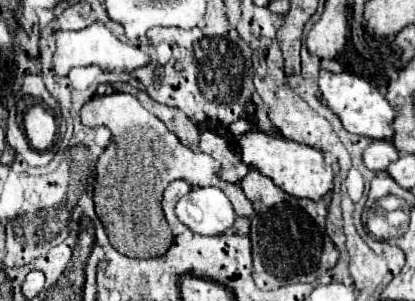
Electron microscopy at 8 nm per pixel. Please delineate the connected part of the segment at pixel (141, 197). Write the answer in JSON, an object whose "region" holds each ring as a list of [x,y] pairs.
{"region":[[[113,92],[109,96],[93,96],[81,108],[79,116],[81,116],[85,126],[107,126],[113,135],[112,143],[106,147],[97,160],[97,182],[95,182],[93,200],[95,200],[95,212],[105,226],[105,232],[109,236],[111,246],[117,252],[121,252],[129,258],[155,258],[155,256],[163,256],[169,250],[171,228],[169,228],[165,214],[163,214],[163,208],[161,208],[161,194],[175,178],[181,178],[181,180],[189,182],[191,186],[217,186],[227,194],[237,216],[251,216],[253,214],[253,204],[243,194],[241,186],[223,182],[219,178],[221,166],[211,156],[195,154],[193,150],[183,146],[179,142],[179,138],[173,132],[169,132],[167,126],[157,116],[149,114],[133,94]]]}

